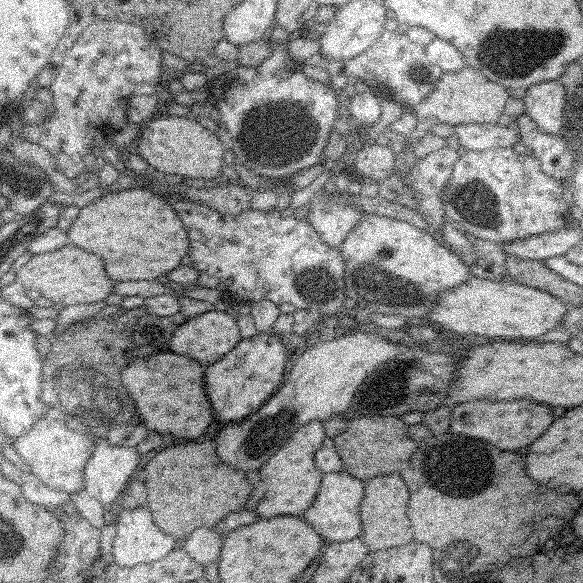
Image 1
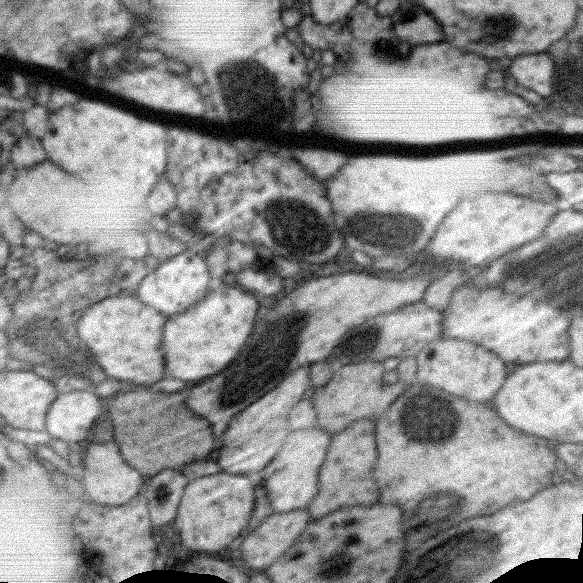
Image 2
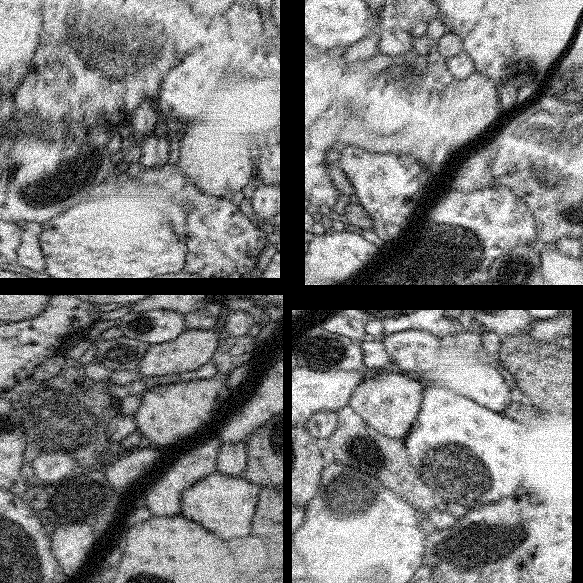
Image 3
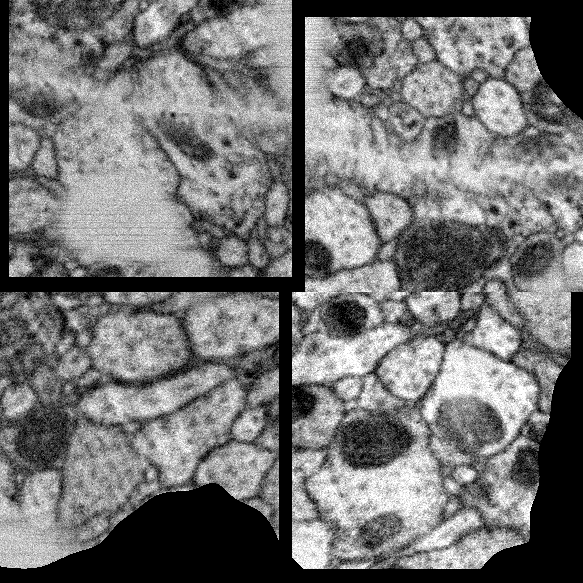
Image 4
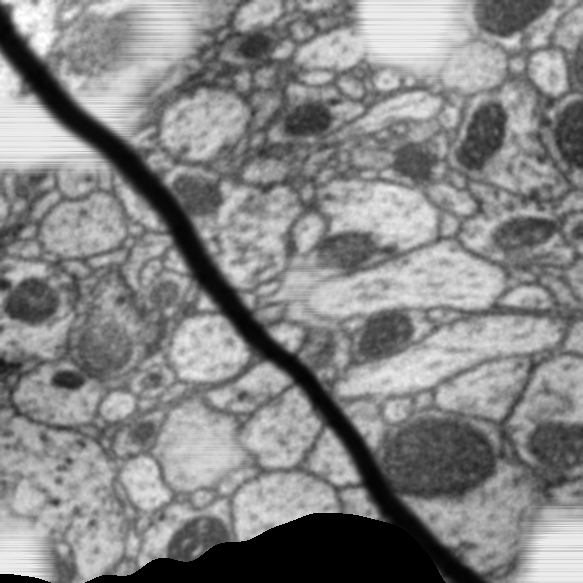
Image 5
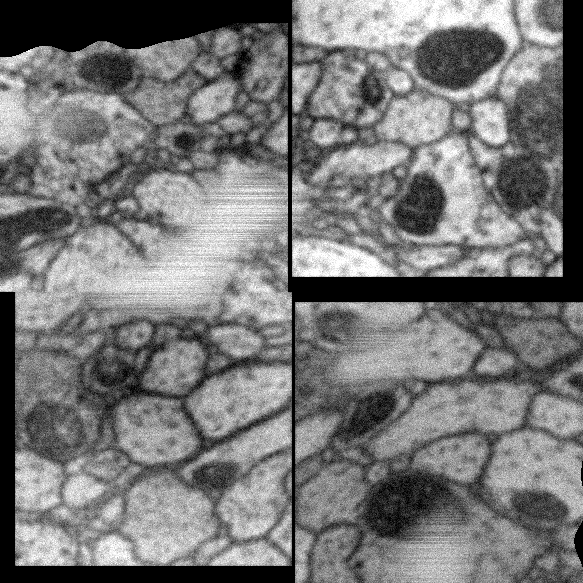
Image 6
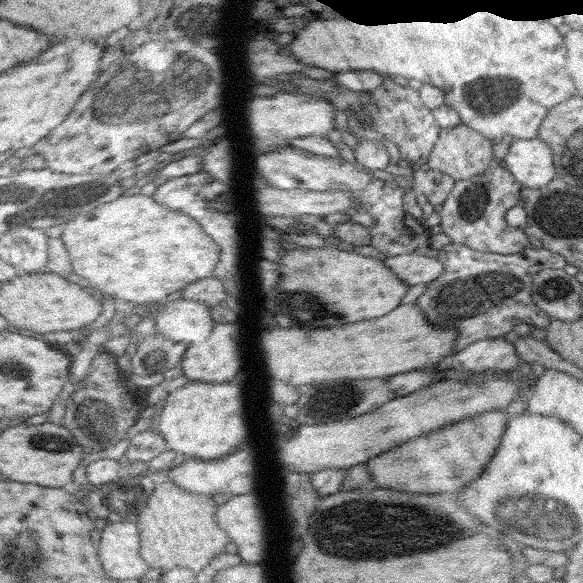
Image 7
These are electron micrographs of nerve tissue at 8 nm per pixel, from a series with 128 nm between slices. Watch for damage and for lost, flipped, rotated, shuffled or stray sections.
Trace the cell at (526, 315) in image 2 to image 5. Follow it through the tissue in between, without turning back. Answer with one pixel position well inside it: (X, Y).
(474, 338)

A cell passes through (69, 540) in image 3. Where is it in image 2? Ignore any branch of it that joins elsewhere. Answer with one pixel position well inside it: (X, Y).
(109, 479)

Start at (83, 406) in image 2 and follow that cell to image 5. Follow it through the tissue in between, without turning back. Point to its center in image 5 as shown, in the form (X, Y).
(119, 404)

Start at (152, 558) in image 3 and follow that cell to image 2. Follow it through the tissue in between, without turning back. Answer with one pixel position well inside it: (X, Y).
(212, 514)

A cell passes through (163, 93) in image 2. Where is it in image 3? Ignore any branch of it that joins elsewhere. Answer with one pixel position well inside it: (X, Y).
(222, 162)

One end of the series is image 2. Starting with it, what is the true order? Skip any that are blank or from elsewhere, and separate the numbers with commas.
2, 1, 6, 5, 7, 4, 3

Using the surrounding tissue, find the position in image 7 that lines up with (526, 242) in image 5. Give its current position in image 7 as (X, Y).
(503, 293)

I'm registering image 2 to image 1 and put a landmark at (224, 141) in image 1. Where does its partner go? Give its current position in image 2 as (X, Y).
(205, 104)

